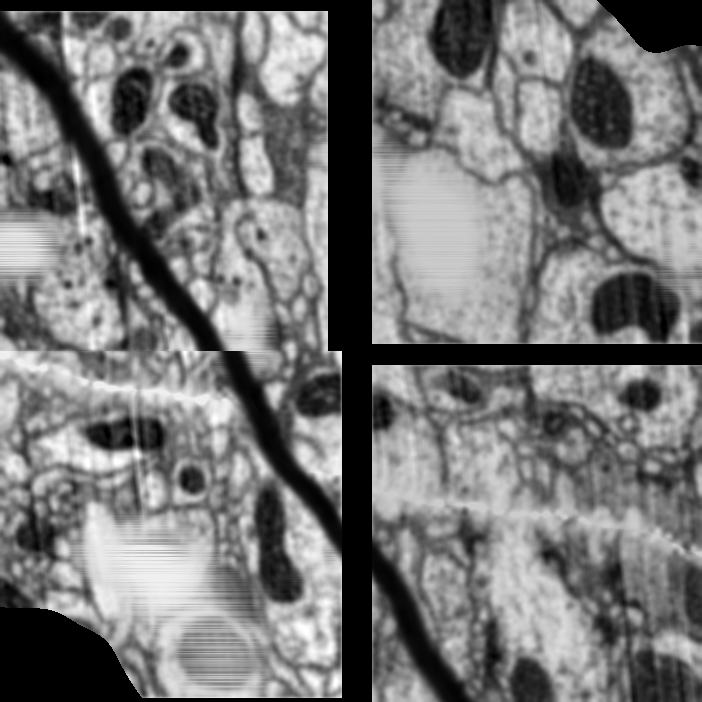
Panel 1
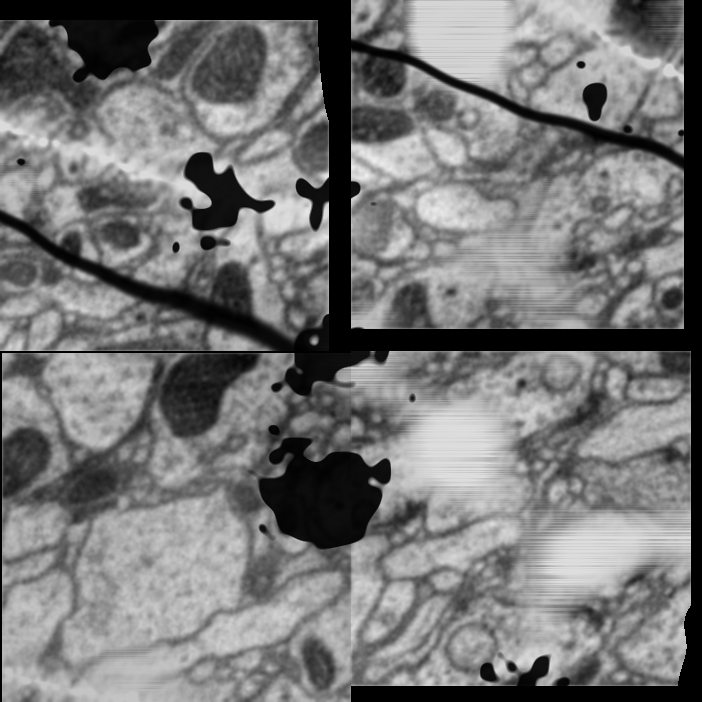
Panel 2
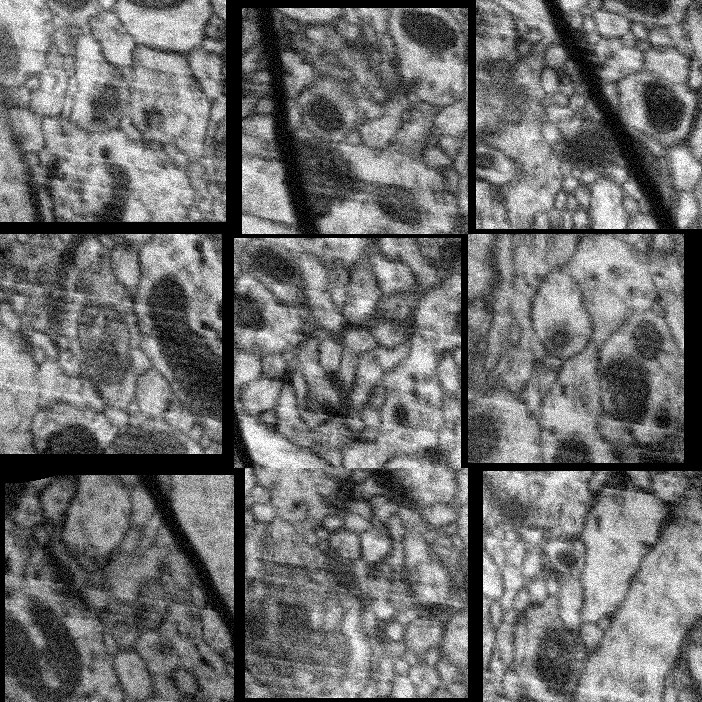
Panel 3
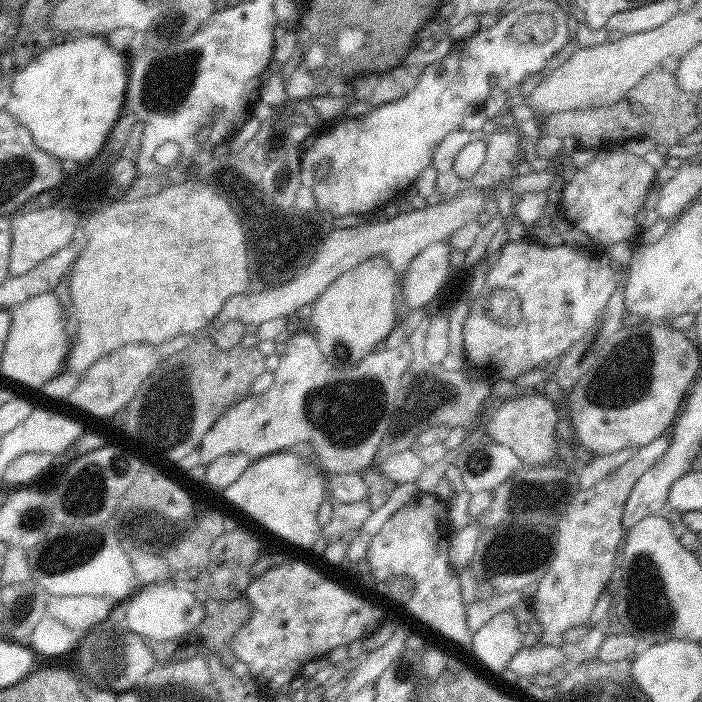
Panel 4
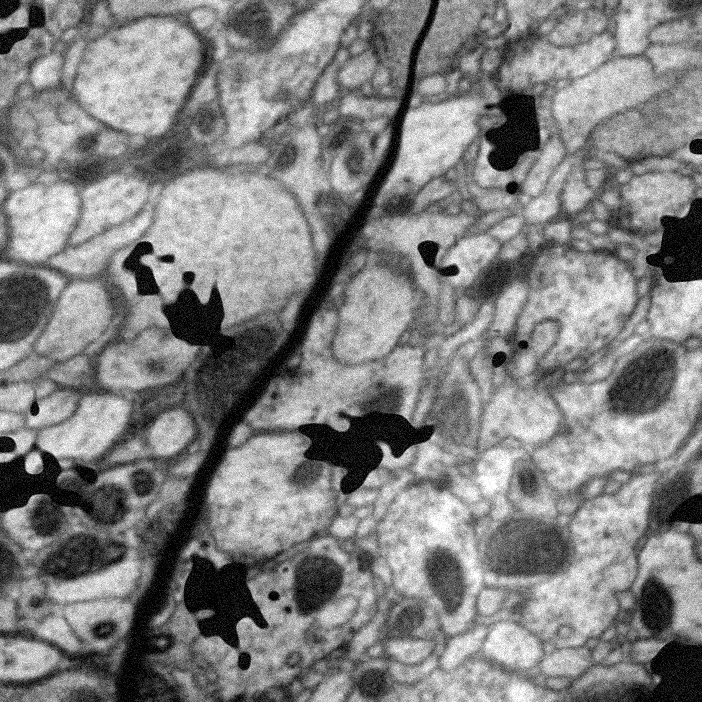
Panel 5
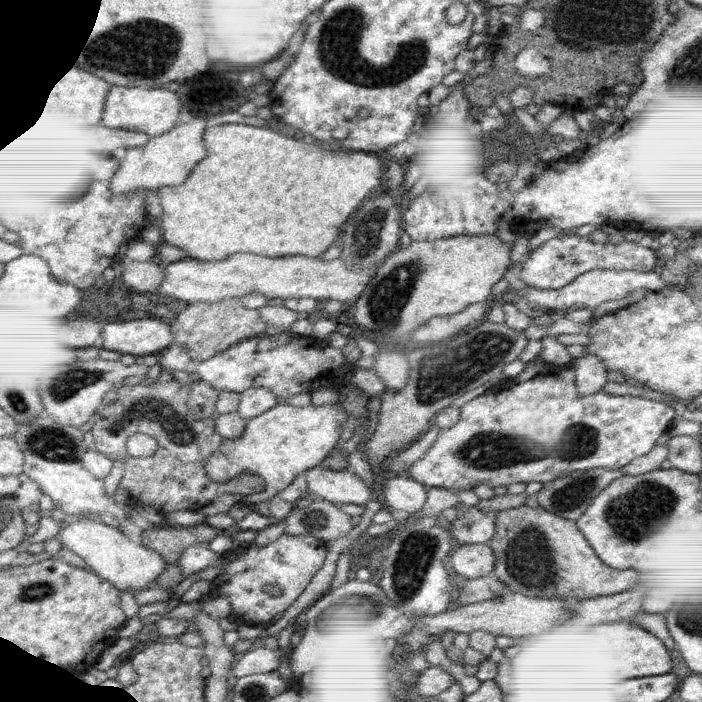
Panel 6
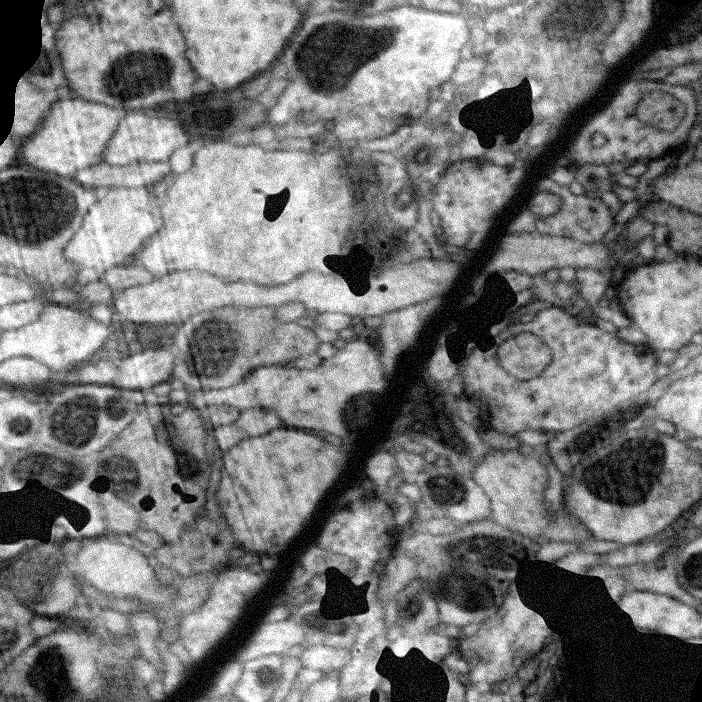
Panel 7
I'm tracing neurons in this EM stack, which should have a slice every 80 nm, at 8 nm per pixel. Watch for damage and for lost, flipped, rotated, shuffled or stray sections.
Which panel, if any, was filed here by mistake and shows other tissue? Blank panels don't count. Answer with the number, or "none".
3

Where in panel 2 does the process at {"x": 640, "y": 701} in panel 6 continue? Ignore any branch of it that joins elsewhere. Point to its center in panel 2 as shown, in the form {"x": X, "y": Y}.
{"x": 302, "y": 247}

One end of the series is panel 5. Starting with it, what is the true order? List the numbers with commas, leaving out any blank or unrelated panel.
5, 4, 7, 2, 1, 6

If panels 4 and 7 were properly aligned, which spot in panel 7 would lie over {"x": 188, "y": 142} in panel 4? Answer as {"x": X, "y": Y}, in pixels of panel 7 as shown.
{"x": 333, "y": 116}

